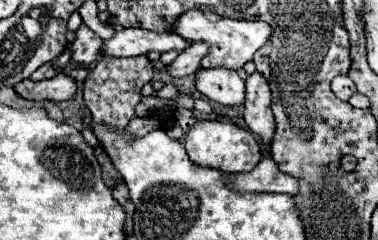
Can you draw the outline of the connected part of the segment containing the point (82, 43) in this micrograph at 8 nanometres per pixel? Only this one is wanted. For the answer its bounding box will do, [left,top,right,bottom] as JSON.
[71,25,103,65]

